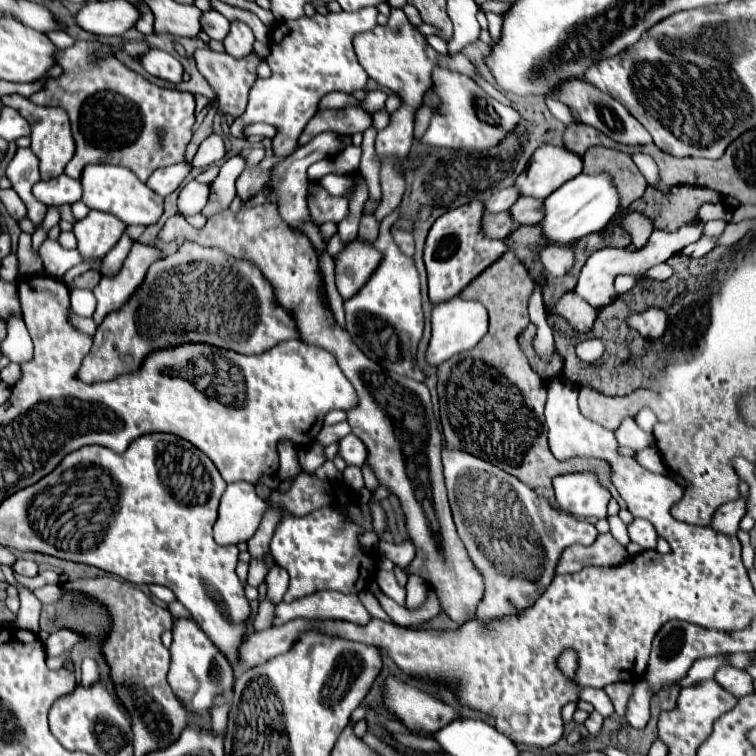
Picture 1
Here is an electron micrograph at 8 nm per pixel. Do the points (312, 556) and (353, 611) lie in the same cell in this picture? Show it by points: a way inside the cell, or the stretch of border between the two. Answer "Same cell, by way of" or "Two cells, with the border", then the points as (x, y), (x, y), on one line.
Two cells, with the border (282, 601), (289, 603), (321, 590), (336, 590), (345, 594), (357, 595)

